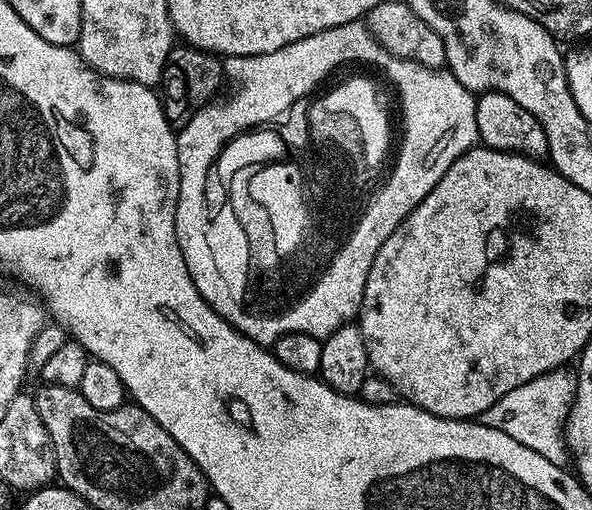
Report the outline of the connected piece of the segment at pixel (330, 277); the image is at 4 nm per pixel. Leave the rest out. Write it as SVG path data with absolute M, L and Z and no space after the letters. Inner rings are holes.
M357 21L338 25L334 29L326 29L322 33L314 33L310 37L302 37L302 41L294 41L282 49L274 49L274 53L262 53L261 55L233 55L230 59L230 67L236 71L244 71L240 75L240 87L236 87L234 94L242 99L246 99L248 105L236 105L244 107L242 113L264 113L265 116L272 116L281 108L287 107L292 101L306 101L304 107L304 139L302 143L290 143L284 141L264 119L259 123L252 123L256 131L266 131L266 137L270 137L272 143L276 143L274 151L276 153L262 153L264 157L258 161L250 161L236 169L228 179L204 179L205 168L208 166L212 155L216 154L216 127L212 121L216 115L222 113L222 109L217 109L215 105L203 107L197 115L190 120L186 126L179 128L176 135L176 148L178 149L178 165L180 166L180 196L176 206L176 236L178 245L182 249L182 257L186 261L186 269L206 302L218 301L218 281L214 267L222 265L246 265L246 271L254 273L244 273L244 297L246 305L256 307L258 313L250 313L254 317L250 319L238 319L236 330L246 337L250 337L255 343L271 345L278 337L286 333L306 333L310 337L318 340L327 339L330 333L334 333L345 325L351 324L360 314L362 297L366 289L366 277L370 273L370 265L374 265L374 257L378 257L378 249L382 249L382 241L398 229L398 225L405 217L412 212L438 185L442 173L454 165L458 157L465 155L470 148L477 146L480 134L478 133L478 117L476 116L477 96L471 91L467 91L454 77L452 72L439 67L427 67L421 63L412 63L408 59L399 59L397 55L390 54L386 49L378 45L378 41L369 33L367 26L363 22ZM260 173L266 173L264 179L256 179Z

